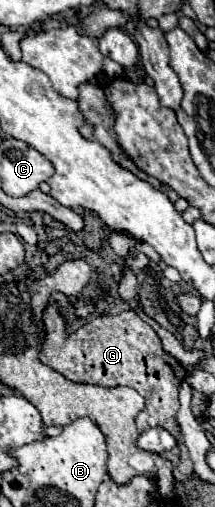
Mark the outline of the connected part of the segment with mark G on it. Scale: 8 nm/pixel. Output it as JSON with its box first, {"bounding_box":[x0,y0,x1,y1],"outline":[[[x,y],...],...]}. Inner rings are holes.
{"bounding_box":[41,304,185,434],"outline":[[[49,304],[45,314],[45,344],[41,362],[59,370],[73,382],[97,384],[97,386],[131,386],[145,398],[145,408],[137,414],[137,426],[141,432],[151,428],[165,428],[171,434],[179,434],[177,410],[179,410],[179,384],[185,380],[185,368],[163,350],[155,330],[143,322],[133,310],[117,316],[97,316],[73,333],[67,332],[65,318],[57,304]]]}

